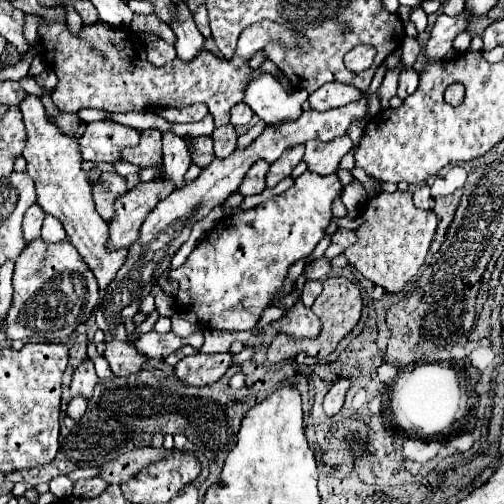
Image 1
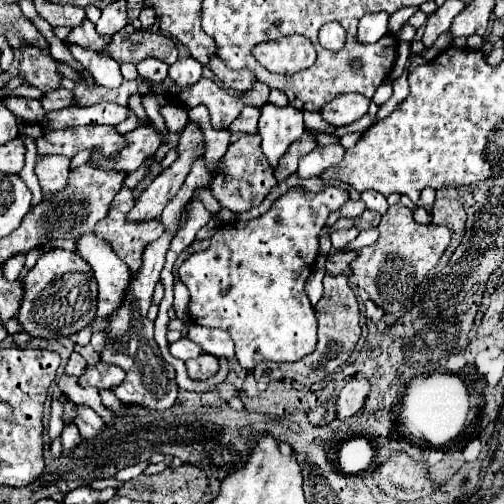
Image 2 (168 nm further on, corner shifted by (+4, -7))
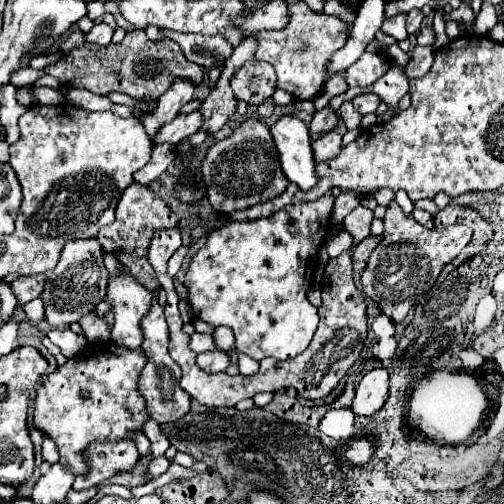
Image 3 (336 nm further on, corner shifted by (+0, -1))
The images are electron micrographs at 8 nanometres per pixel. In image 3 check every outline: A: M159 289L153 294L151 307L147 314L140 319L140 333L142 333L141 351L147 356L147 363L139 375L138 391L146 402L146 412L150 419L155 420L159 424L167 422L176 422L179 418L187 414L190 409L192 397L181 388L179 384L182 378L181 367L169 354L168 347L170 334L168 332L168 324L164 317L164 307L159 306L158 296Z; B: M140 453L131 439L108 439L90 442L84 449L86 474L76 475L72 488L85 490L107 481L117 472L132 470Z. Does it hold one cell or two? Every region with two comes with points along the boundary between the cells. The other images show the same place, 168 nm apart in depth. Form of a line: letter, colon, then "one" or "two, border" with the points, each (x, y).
A: one
B: one

